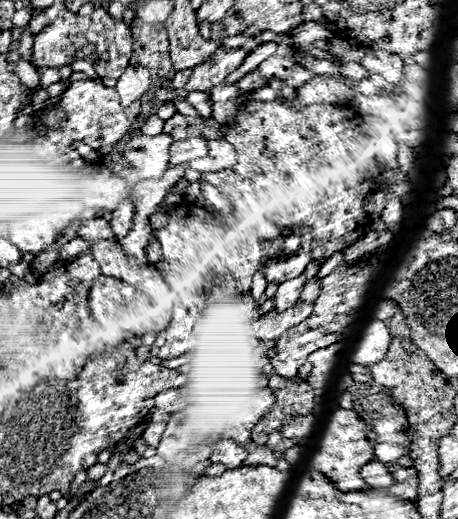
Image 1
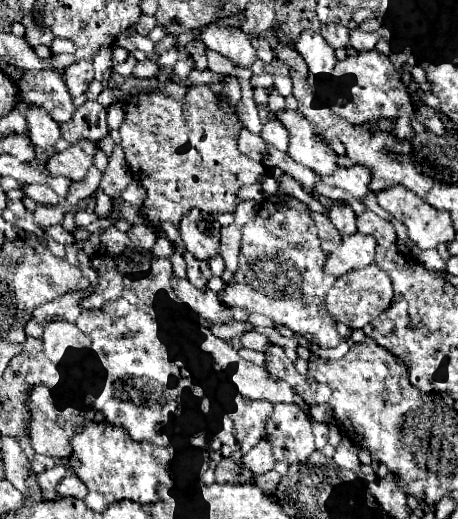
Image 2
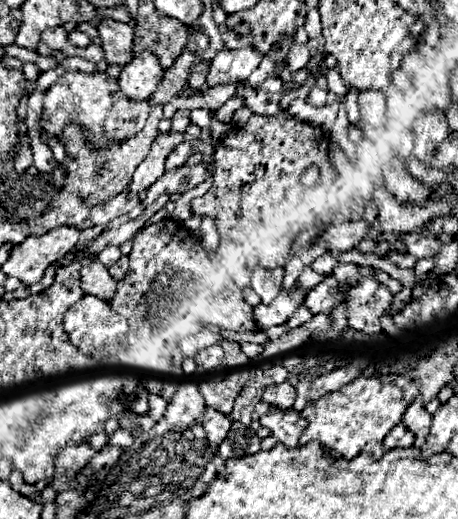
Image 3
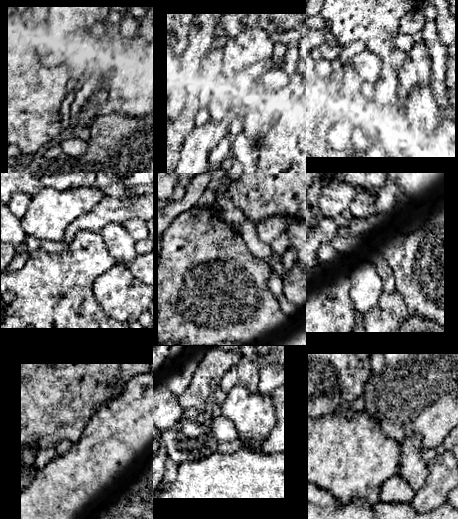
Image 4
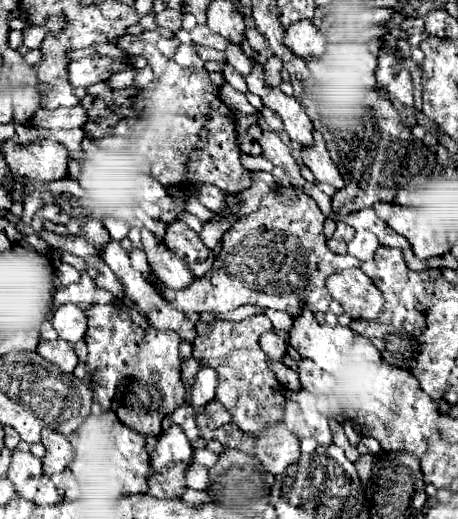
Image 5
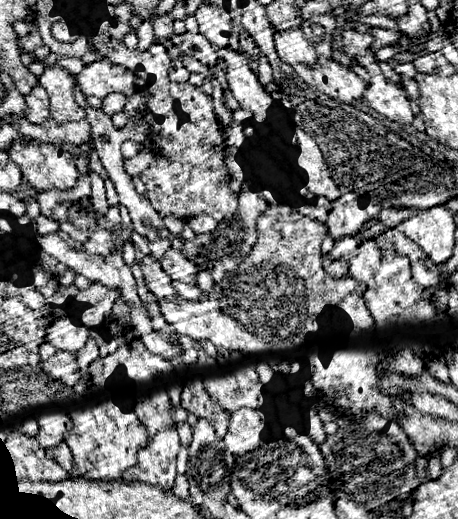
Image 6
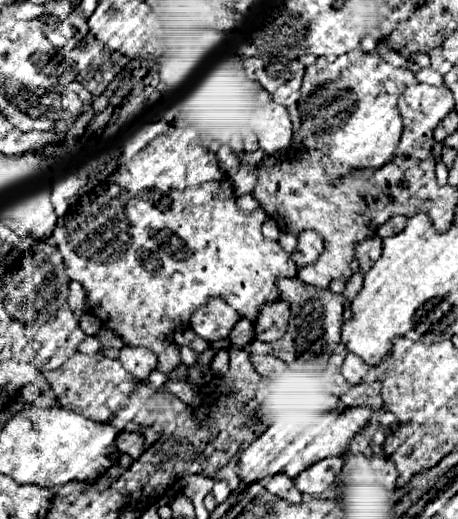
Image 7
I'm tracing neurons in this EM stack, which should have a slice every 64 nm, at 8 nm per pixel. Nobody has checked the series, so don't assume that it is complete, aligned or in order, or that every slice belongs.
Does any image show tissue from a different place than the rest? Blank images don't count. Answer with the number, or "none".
7

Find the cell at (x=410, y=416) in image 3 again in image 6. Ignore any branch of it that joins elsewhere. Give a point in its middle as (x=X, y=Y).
(x=53, y=422)

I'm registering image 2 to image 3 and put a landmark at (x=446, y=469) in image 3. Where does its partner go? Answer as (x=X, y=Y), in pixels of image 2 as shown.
(x=21, y=517)

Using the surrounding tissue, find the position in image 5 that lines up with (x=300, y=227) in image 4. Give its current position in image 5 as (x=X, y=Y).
(x=183, y=199)

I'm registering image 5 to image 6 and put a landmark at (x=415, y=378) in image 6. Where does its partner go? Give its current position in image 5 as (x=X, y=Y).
(x=434, y=420)

